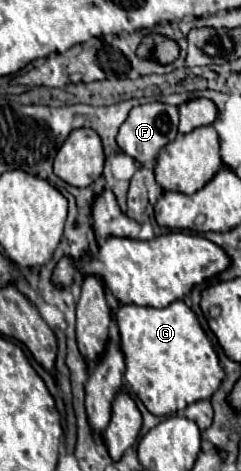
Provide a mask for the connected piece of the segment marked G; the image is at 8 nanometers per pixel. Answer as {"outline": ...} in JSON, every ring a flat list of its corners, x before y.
{"outline":[[175,300,165,308,123,304,117,310,115,320,127,364,125,380,151,414,177,414,197,400,211,398,219,388,225,372,221,372,217,352,197,316,183,300]]}

